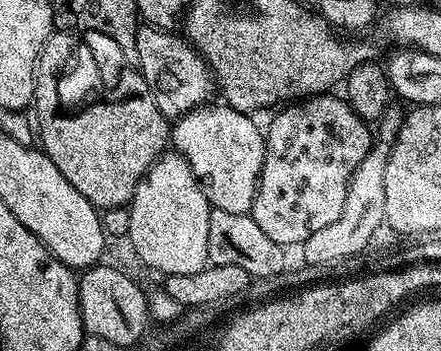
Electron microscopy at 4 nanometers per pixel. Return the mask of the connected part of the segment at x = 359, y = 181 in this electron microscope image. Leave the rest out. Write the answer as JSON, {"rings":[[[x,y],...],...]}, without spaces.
{"rings":[[[391,105],[386,108],[386,112],[376,120],[376,138],[370,144],[370,152],[356,165],[356,169],[350,178],[348,193],[345,197],[344,209],[332,225],[320,229],[320,233],[312,233],[300,245],[303,260],[312,265],[324,265],[324,261],[332,261],[341,264],[342,259],[350,259],[353,255],[358,255],[374,239],[374,234],[378,230],[383,230],[386,222],[384,213],[384,169],[388,169],[388,157],[390,147],[396,141],[400,133],[400,125],[404,118],[403,108]]]}

